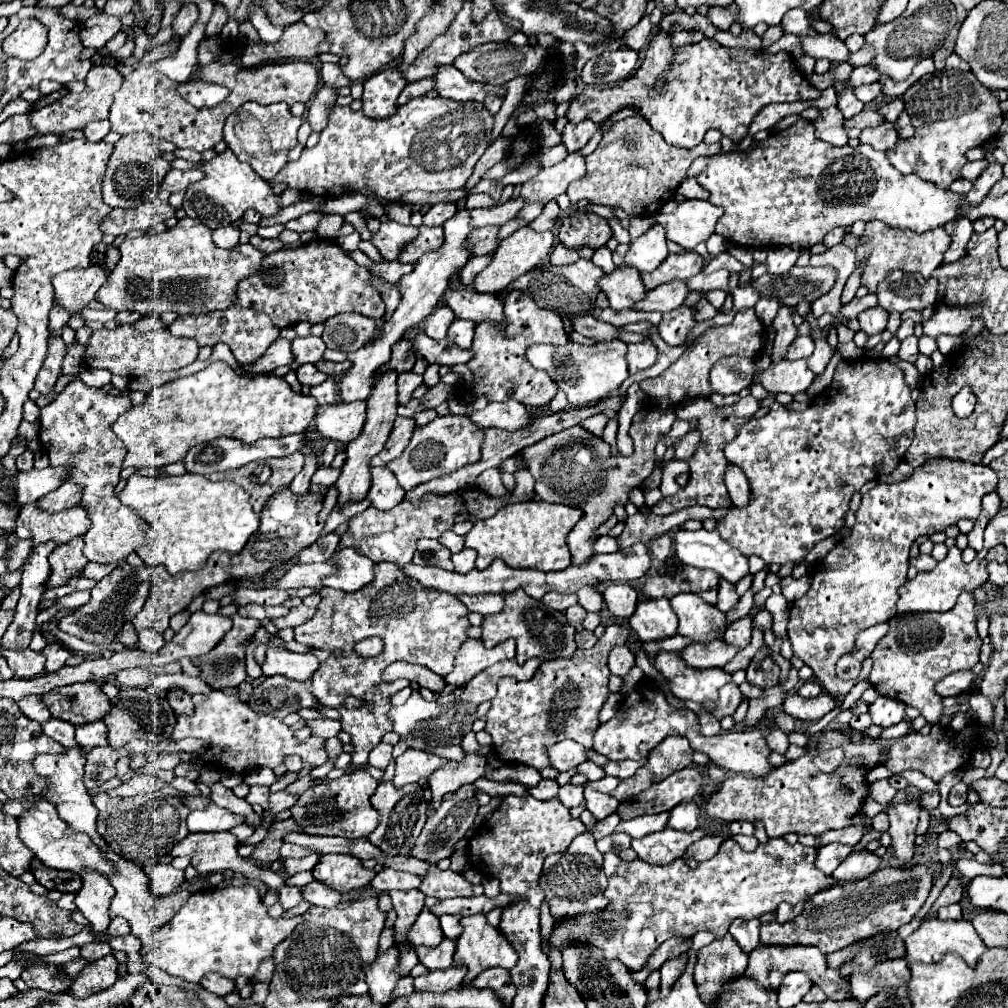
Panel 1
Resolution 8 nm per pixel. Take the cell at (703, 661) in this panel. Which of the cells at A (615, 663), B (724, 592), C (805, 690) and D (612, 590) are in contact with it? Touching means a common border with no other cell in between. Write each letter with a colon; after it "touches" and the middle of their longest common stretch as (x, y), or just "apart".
A: apart
B: apart
C: apart
D: apart

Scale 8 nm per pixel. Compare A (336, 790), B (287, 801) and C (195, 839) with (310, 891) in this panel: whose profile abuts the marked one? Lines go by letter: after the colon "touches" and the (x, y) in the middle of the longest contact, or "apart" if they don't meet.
A: apart
B: apart
C: touches (300, 893)

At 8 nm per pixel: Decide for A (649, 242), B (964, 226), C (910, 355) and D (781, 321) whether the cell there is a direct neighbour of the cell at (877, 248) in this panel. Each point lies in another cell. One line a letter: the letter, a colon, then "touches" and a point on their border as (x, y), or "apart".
A: apart
B: touches (949, 245)
C: apart
D: apart

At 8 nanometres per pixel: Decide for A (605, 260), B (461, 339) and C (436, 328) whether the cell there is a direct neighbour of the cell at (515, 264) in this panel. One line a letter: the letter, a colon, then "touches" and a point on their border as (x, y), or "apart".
A: apart
B: apart
C: apart

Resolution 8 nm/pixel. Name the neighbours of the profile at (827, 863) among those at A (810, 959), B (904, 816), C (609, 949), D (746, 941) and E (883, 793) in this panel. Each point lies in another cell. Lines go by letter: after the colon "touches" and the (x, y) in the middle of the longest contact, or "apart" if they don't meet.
A: apart
B: apart
C: touches (817, 867)
D: apart
E: apart

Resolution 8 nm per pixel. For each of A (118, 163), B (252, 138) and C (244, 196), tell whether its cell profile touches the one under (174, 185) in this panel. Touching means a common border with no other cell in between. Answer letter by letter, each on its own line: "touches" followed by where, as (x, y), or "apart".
A: touches (163, 179)
B: apart
C: touches (198, 180)

